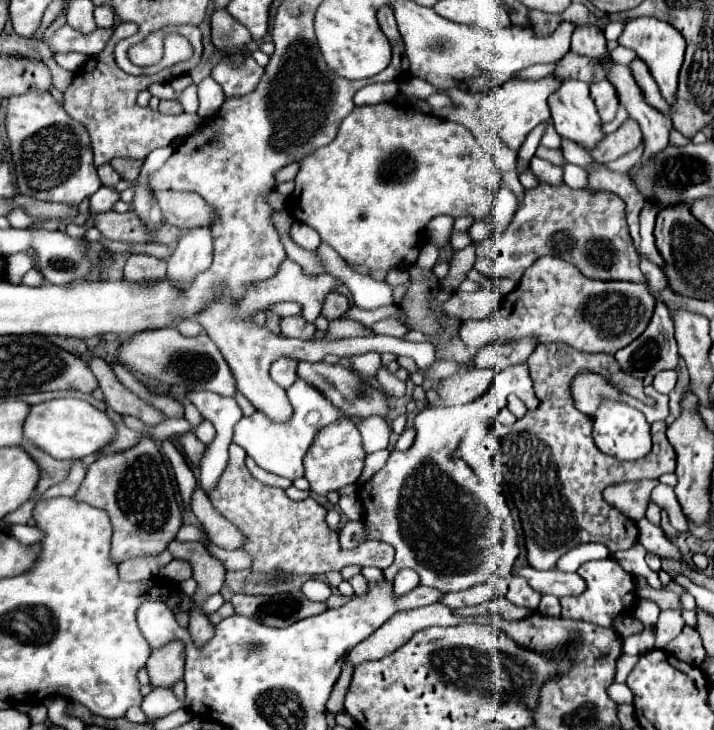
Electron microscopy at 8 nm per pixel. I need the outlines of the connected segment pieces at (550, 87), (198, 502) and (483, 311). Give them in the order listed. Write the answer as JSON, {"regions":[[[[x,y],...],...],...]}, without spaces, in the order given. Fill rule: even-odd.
{"regions":[[[[556,74],[544,76],[540,80],[522,80],[522,78],[514,78],[506,84],[502,84],[500,88],[496,88],[492,92],[492,98],[488,100],[486,94],[480,96],[480,114],[482,114],[482,122],[486,126],[486,130],[498,134],[512,150],[520,150],[524,138],[528,136],[528,132],[532,128],[536,128],[538,124],[550,120],[550,106],[548,106],[548,96],[552,96],[552,92],[556,92],[560,88],[562,80]]],[[[196,486],[196,490],[194,490],[190,506],[192,506],[192,512],[196,514],[198,522],[206,528],[210,542],[214,542],[216,546],[226,548],[226,550],[244,546],[246,536],[242,536],[242,532],[238,532],[238,528],[234,528],[234,524],[230,524],[226,518],[222,518],[216,512],[216,508],[212,508],[212,502],[208,500],[208,496],[204,494],[204,490],[200,486]]],[[[482,288],[482,290],[478,290],[478,292],[454,292],[452,296],[450,296],[450,300],[446,300],[444,304],[442,304],[442,314],[446,314],[446,316],[450,316],[450,318],[456,318],[456,320],[466,320],[464,322],[470,322],[470,320],[480,320],[480,318],[486,318],[486,316],[490,316],[490,312],[494,312],[498,308],[498,294],[496,292],[492,292],[492,290],[486,290],[486,288]]]]}

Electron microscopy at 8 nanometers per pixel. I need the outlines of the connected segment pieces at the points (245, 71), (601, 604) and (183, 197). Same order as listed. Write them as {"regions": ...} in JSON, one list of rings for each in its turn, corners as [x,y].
{"regions":[[[[226,54],[214,68],[212,78],[222,86],[226,96],[242,96],[252,92],[262,78],[262,68],[250,54],[244,54],[244,62],[240,66],[232,64],[232,56]]],[[[614,558],[584,562],[578,568],[578,574],[586,580],[588,588],[580,596],[562,598],[562,616],[574,618],[574,620],[584,620],[584,622],[598,624],[598,626],[604,626],[604,628],[612,628],[614,618],[618,614],[630,610],[630,606],[636,598],[636,578],[630,572],[626,572]]],[[[156,192],[164,220],[180,230],[208,226],[214,220],[214,210],[194,192]]]]}

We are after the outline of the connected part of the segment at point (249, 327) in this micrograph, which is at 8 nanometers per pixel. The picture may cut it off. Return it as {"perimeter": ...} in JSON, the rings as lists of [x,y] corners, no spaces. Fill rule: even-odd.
{"perimeter":[[[210,302],[210,304],[198,314],[198,320],[200,320],[202,326],[206,328],[206,334],[216,342],[216,346],[218,346],[220,352],[224,354],[224,358],[226,358],[226,362],[228,362],[232,374],[234,374],[238,392],[242,392],[242,394],[256,406],[256,410],[268,414],[268,416],[270,416],[272,420],[276,420],[276,422],[286,422],[286,420],[292,416],[292,406],[290,406],[290,402],[288,402],[288,398],[286,398],[284,388],[280,388],[278,384],[274,384],[274,380],[270,380],[270,376],[268,376],[270,364],[272,364],[274,360],[278,360],[281,356],[288,356],[308,362],[317,362],[322,360],[326,354],[336,354],[336,356],[346,356],[346,358],[350,358],[350,356],[366,354],[366,352],[380,352],[380,354],[392,352],[392,354],[396,354],[396,356],[408,356],[408,358],[412,358],[420,370],[430,368],[430,366],[434,364],[434,360],[436,360],[434,346],[432,346],[430,342],[406,342],[406,340],[400,340],[400,338],[378,336],[378,334],[372,334],[372,336],[366,336],[366,338],[360,338],[360,336],[358,336],[358,338],[342,338],[342,340],[310,340],[310,342],[302,342],[302,340],[294,340],[294,338],[280,338],[280,336],[272,334],[266,326],[262,326],[262,328],[254,326],[252,320],[236,320],[236,318],[234,318],[236,310],[238,310],[238,306],[234,306],[234,304],[226,304],[226,302],[214,304],[214,302]]]}

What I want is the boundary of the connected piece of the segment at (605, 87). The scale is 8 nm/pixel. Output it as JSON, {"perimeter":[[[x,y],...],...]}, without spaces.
{"perimeter":[[[600,80],[600,82],[594,82],[590,86],[590,92],[592,92],[592,98],[598,106],[598,112],[602,116],[604,122],[612,122],[614,116],[616,116],[616,110],[618,110],[618,94],[616,94],[616,88],[608,82],[608,80]]]}

